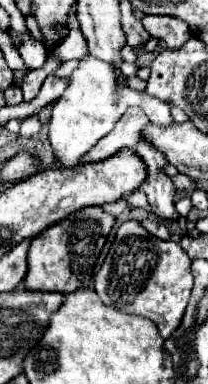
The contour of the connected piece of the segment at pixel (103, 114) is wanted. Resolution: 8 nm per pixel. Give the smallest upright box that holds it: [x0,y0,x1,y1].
[49,55,173,167]

